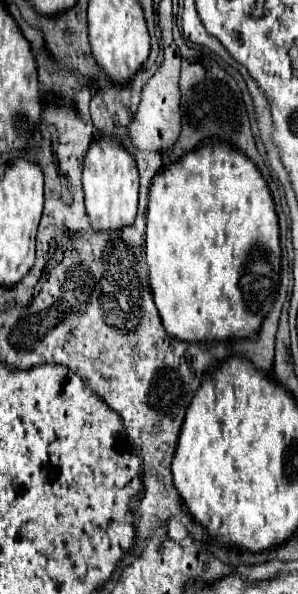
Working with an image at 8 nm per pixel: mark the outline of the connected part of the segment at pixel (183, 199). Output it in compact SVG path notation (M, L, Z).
M225 141L185 153L153 177L145 259L165 331L181 341L253 337L269 313L281 271L275 201L257 165Z

